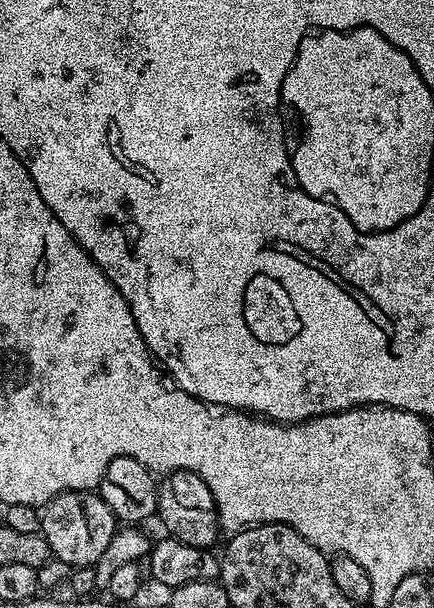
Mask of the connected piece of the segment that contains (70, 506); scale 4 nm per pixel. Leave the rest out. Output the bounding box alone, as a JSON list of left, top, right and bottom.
[41,491,116,567]

